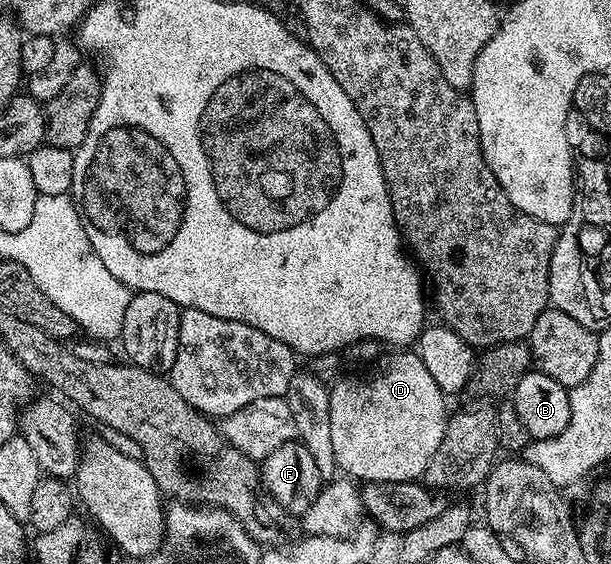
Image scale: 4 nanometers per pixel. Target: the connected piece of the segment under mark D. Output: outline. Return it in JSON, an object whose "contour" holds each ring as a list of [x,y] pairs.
{"contour":[[[383,352],[378,360],[367,368],[370,369],[367,373],[362,373],[359,377],[346,377],[343,381],[338,381],[335,385],[331,384],[329,386],[330,410],[332,411],[332,451],[336,455],[338,469],[347,478],[357,479],[362,483],[368,481],[418,481],[425,474],[432,455],[436,455],[436,447],[440,447],[440,439],[444,439],[444,431],[448,420],[448,412],[446,413],[447,394],[442,393],[440,387],[436,387],[436,379],[432,379],[432,374],[428,372],[428,367],[424,367],[424,363],[419,359],[417,352],[386,352]]]}

